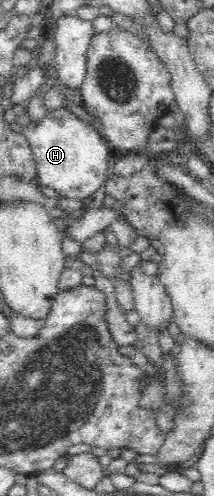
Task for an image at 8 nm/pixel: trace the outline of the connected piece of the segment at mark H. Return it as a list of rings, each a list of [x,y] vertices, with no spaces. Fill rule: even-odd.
[[[66,108],[48,112],[45,118],[35,125],[30,123],[22,129],[33,151],[38,185],[48,186],[58,196],[75,198],[85,202],[101,196],[101,188],[110,176],[110,146],[104,138],[89,124],[79,119]]]

